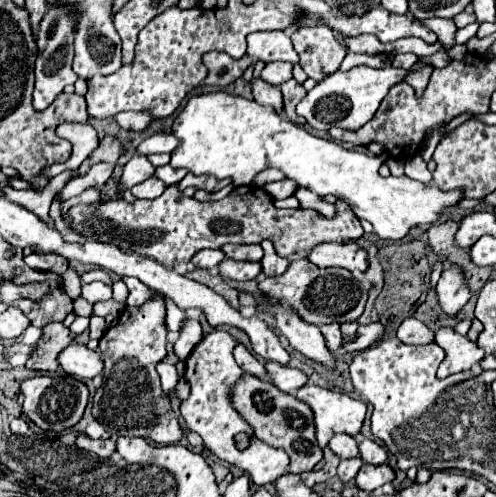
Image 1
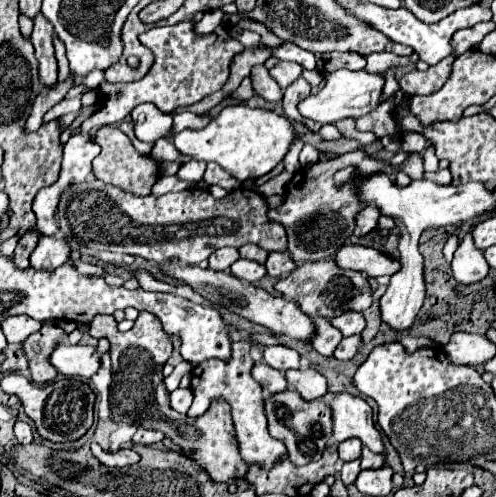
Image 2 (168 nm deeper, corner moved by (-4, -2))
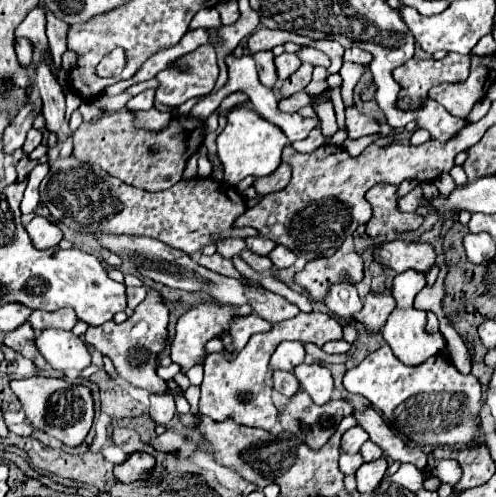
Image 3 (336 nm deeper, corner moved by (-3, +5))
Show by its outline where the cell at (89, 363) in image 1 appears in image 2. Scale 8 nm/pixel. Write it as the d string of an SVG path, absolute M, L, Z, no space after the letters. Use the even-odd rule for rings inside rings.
M60 344L52 356L50 356L52 366L68 378L81 378L88 380L94 376L100 368L100 354L92 346L82 346L82 344Z

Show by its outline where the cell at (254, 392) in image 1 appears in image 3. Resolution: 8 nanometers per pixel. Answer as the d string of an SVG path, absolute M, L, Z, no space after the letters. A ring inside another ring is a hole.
M299 391L295 397L291 397L279 419L285 431L305 441L311 449L319 449L325 445L331 433L335 433L339 421L353 411L353 405L343 399L315 405L305 391Z

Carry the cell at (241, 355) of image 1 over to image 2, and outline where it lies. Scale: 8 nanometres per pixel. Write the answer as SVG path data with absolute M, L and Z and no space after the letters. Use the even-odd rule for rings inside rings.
M256 362L256 364L252 366L252 376L254 376L254 378L258 380L258 384L260 384L266 392L270 392L270 394L282 392L282 390L286 390L286 386L288 386L284 374L282 374L280 370L274 370L272 366L268 366L268 364L264 364L264 362Z

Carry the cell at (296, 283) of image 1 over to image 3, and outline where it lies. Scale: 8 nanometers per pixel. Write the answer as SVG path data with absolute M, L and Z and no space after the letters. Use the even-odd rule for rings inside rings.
M337 251L333 257L319 257L305 265L303 271L295 275L295 283L309 291L315 301L323 301L329 285L349 281L359 283L363 279L363 259L359 253L341 253Z

